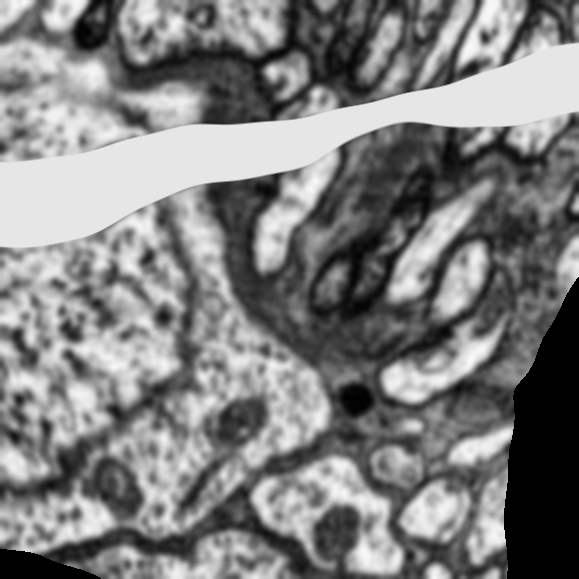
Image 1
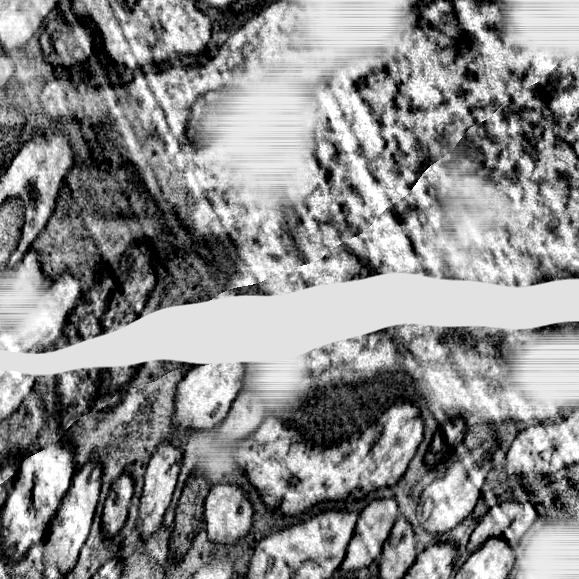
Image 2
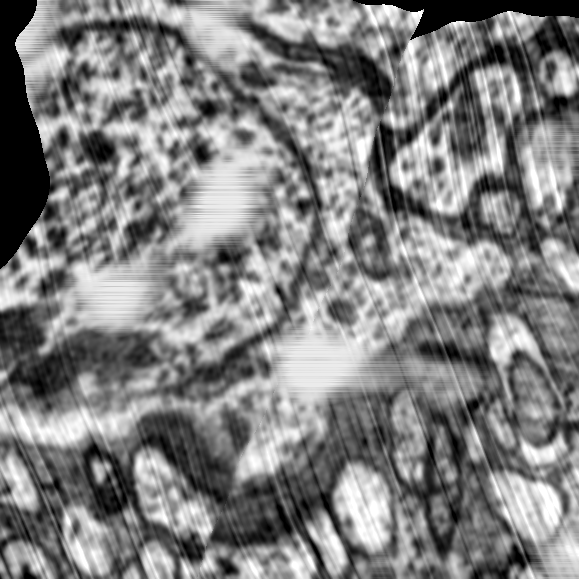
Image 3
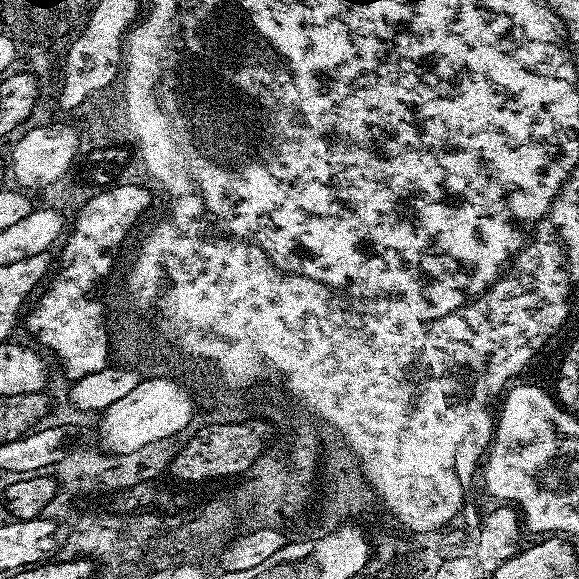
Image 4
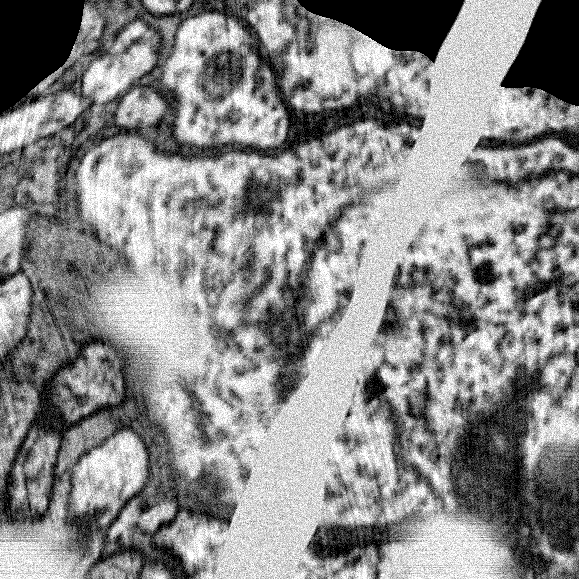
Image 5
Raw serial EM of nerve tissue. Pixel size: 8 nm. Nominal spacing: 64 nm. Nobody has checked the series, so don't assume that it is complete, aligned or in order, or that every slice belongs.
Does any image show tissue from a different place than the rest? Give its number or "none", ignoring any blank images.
none

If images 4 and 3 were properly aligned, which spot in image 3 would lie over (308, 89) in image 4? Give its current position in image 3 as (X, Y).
(56, 294)

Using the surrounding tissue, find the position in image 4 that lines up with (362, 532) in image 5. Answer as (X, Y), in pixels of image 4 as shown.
(121, 265)

